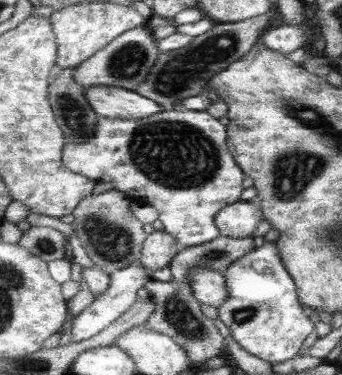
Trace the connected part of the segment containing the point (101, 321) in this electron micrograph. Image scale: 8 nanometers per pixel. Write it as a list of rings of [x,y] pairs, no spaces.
[[[141,263],[132,264],[129,267],[120,269],[110,276],[111,283],[105,293],[102,293],[87,309],[83,310],[76,318],[73,319],[71,329],[72,342],[91,339],[102,333],[112,323],[115,323],[120,317],[125,315],[128,309],[131,309],[138,302],[137,293],[145,287],[145,283],[152,279],[151,272]]]

